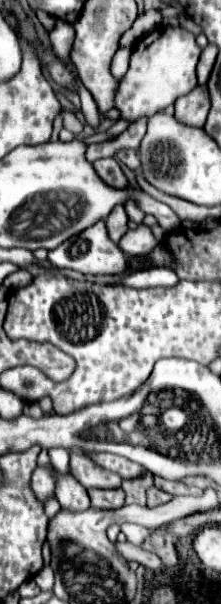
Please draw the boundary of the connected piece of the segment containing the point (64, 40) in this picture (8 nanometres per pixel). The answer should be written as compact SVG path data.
M56 19L52 31L50 31L50 43L52 43L52 49L54 53L68 63L68 67L72 71L76 71L68 59L68 53L70 53L70 47L72 47L72 41L74 41L74 29L70 23L62 21L62 19Z

